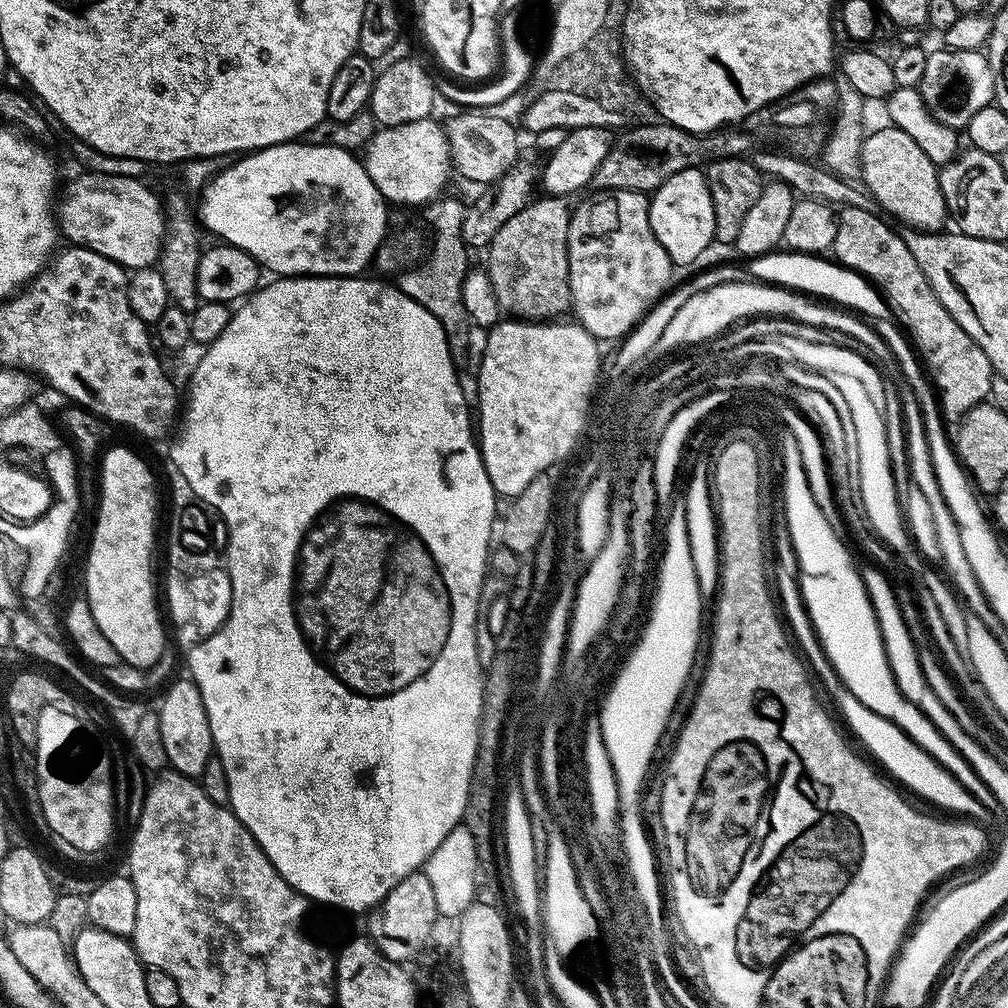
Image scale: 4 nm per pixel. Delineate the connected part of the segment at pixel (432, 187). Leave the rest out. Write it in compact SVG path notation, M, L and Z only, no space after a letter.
M433 117L418 119L416 122L402 123L389 128L381 127L380 132L376 132L367 137L366 147L362 152L362 163L364 169L370 174L374 186L383 194L385 201L389 205L404 204L406 206L425 206L429 202L441 197L443 190L452 175L452 155L449 152L448 136L444 132L444 127L440 122L436 122Z

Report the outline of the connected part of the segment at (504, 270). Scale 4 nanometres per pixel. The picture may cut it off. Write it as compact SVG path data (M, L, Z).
M546 194L541 197L529 202L494 234L486 249L484 269L503 313L517 319L547 322L563 317L571 309L569 226L572 202L565 196Z

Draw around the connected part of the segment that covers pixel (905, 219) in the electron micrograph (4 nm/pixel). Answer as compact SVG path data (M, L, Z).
M895 126L887 127L880 128L877 132L869 131L861 143L860 180L862 184L868 187L869 194L885 208L883 211L889 217L897 216L902 223L909 224L907 226L909 229L921 232L941 231L945 227L949 215L944 195L940 189L938 165L930 162L930 158L926 158L926 154L918 146L918 142L914 142L914 138L910 138L910 134L906 134Z

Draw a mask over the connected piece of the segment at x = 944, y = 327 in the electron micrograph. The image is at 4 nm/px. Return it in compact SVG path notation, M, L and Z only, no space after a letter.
M868 208L839 209L831 255L835 263L859 272L879 289L888 301L891 315L896 315L897 322L909 332L907 335L931 379L943 419L959 421L975 404L983 404L991 397L992 363L982 346L978 346L978 342L950 318L950 310L938 302L938 294L934 294L930 282L926 282L926 274L922 274L914 254L910 254L907 239L899 236L887 224L889 221L880 216Z

